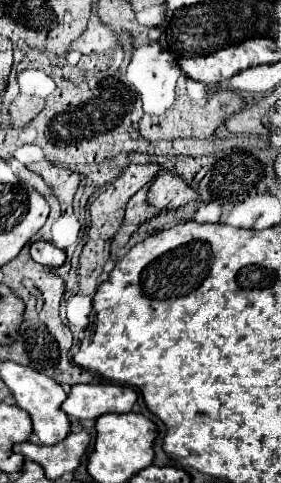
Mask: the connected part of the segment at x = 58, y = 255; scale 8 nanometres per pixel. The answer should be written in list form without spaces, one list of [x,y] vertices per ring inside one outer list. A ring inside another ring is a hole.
[[[33,241],[29,253],[31,253],[33,261],[37,261],[39,265],[45,265],[45,267],[59,267],[65,263],[65,251],[55,247],[49,241]]]

